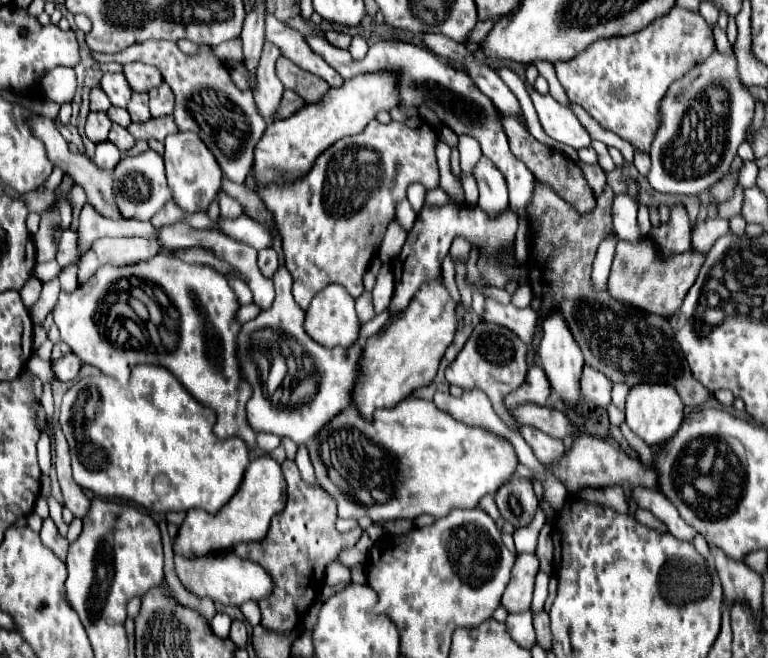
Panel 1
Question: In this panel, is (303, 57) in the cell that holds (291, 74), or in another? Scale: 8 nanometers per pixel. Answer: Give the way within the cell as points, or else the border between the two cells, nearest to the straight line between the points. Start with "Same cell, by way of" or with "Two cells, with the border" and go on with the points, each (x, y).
Two cells, with the border (281, 56), (289, 59), (294, 65), (298, 65), (304, 71), (309, 71), (321, 77), (331, 88)

